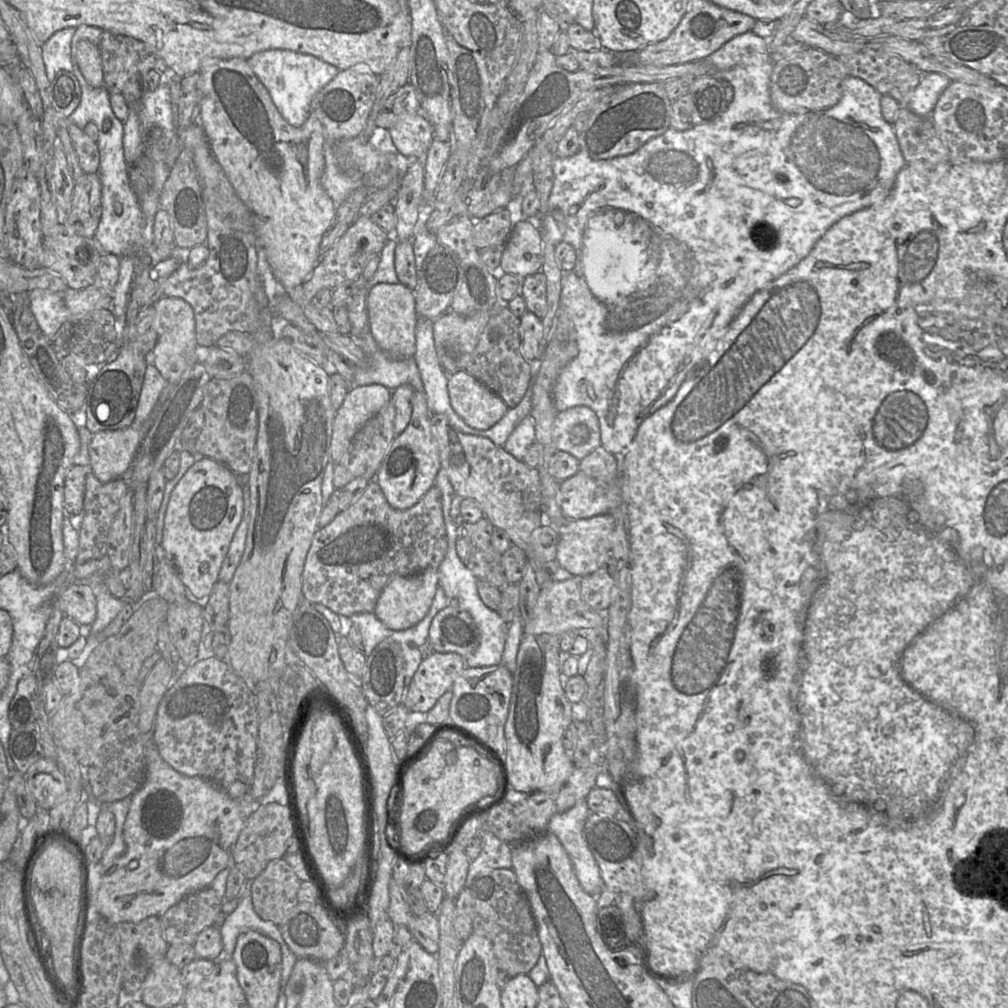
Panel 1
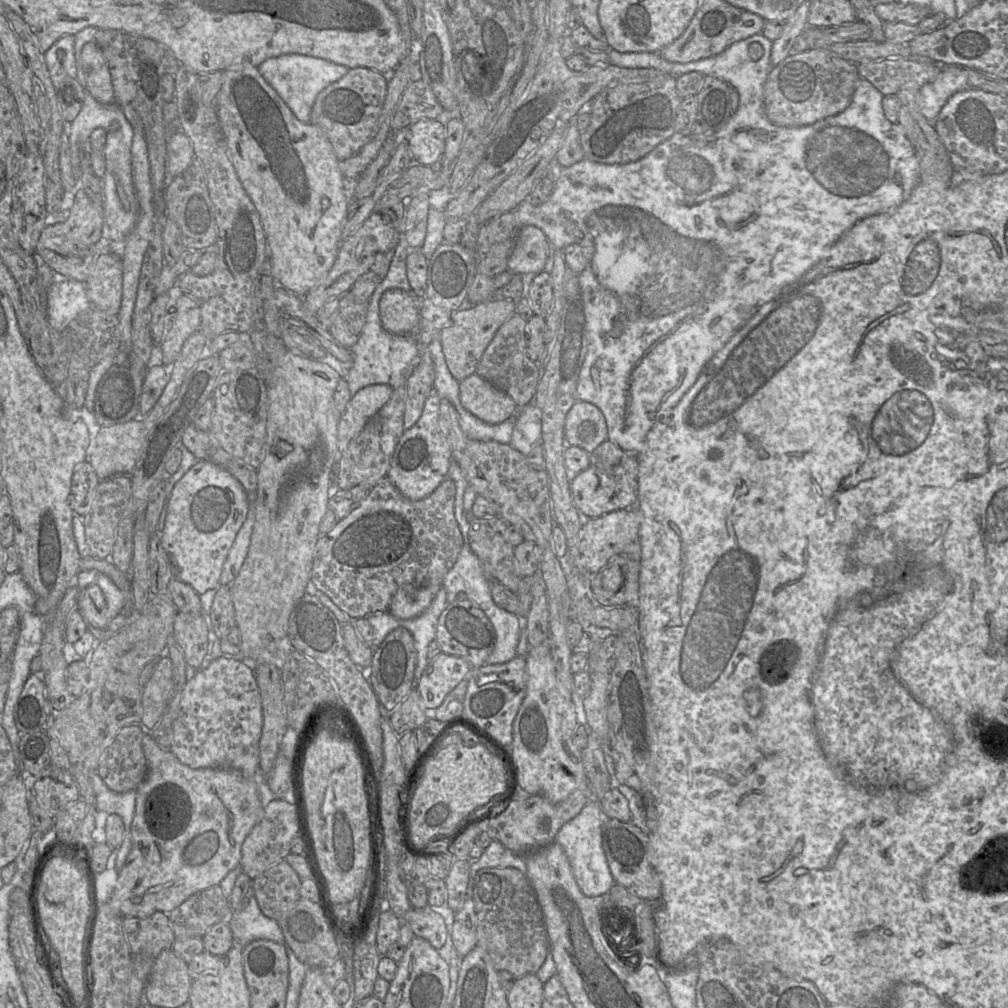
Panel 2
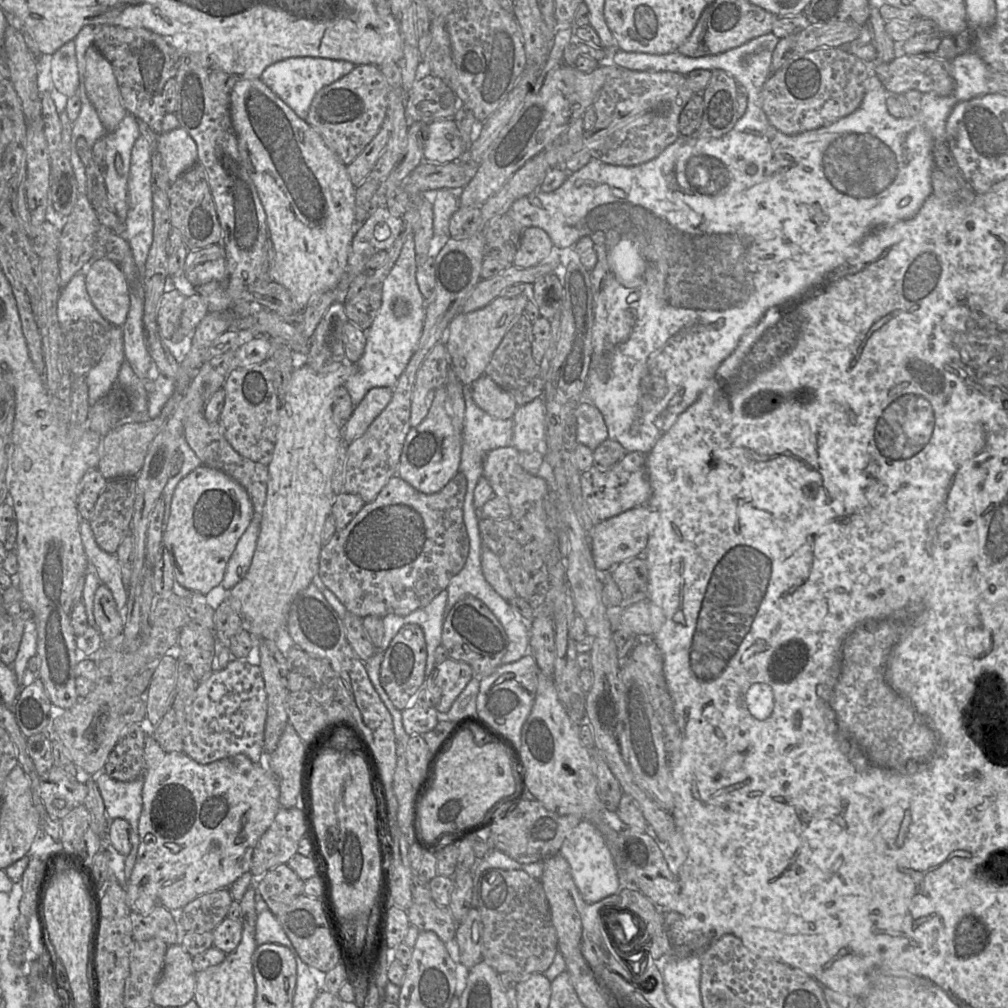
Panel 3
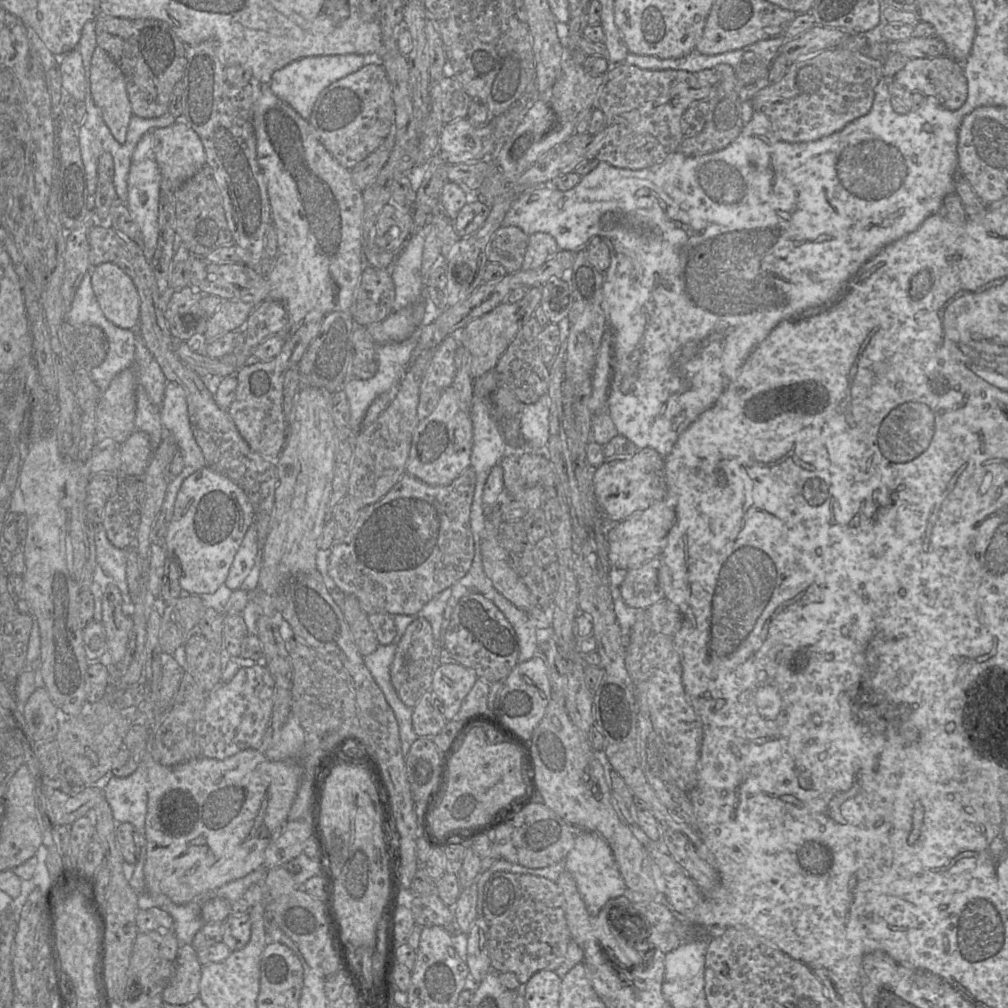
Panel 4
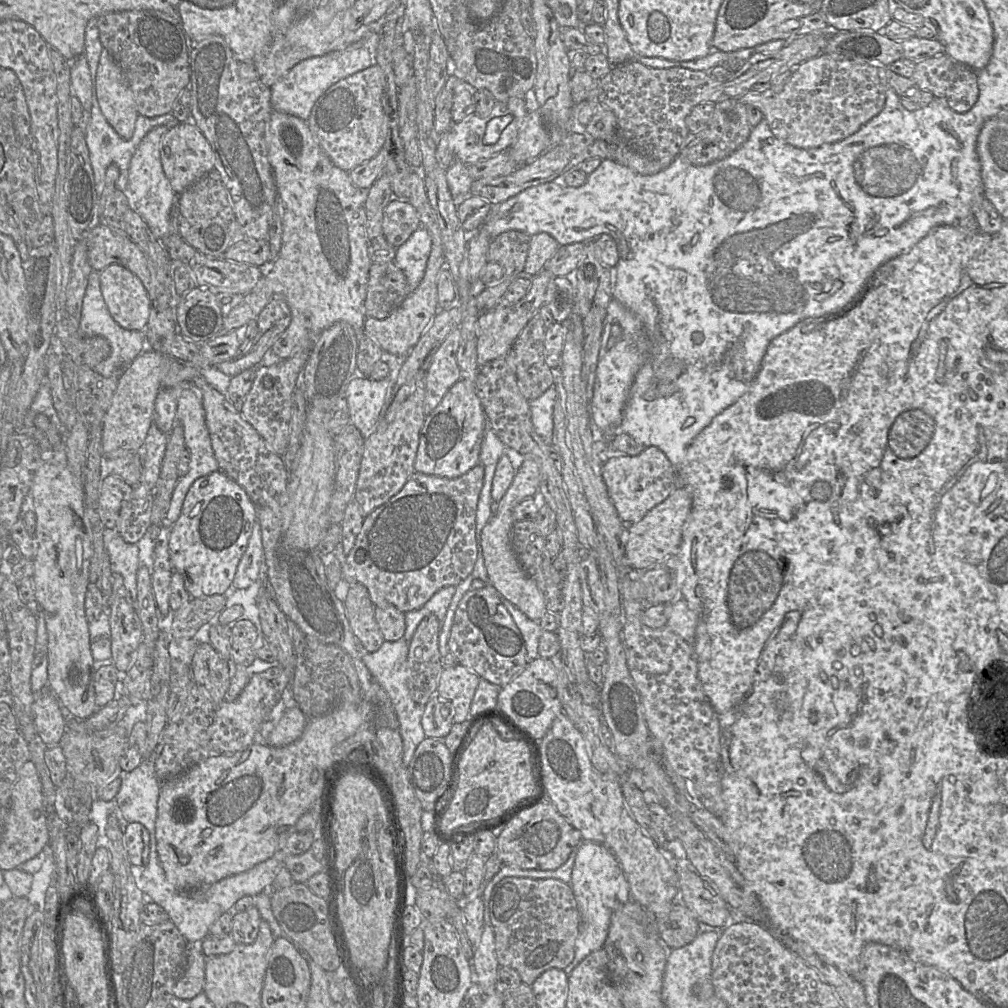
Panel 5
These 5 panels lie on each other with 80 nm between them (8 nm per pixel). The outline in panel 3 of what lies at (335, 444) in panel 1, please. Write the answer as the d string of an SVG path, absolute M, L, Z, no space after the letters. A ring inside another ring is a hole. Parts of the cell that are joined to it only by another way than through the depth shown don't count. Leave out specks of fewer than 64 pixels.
M374 387L370 389L361 402L354 406L349 420L341 427L341 440L350 444L360 437L387 406L391 397L391 388Z

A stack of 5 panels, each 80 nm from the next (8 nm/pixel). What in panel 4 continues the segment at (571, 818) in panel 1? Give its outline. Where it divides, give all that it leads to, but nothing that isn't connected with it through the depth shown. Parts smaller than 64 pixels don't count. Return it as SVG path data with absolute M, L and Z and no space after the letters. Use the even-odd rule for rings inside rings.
M580 830L564 861L589 914L598 915L611 899L624 895L626 884L609 845L599 834Z

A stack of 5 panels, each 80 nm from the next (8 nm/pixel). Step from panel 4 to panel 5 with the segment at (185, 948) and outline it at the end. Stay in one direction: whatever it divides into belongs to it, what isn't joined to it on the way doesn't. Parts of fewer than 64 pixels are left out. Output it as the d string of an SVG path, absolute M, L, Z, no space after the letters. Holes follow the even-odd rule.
M198 943L188 944L186 968L173 989L176 998L189 1000L204 991L206 959Z

